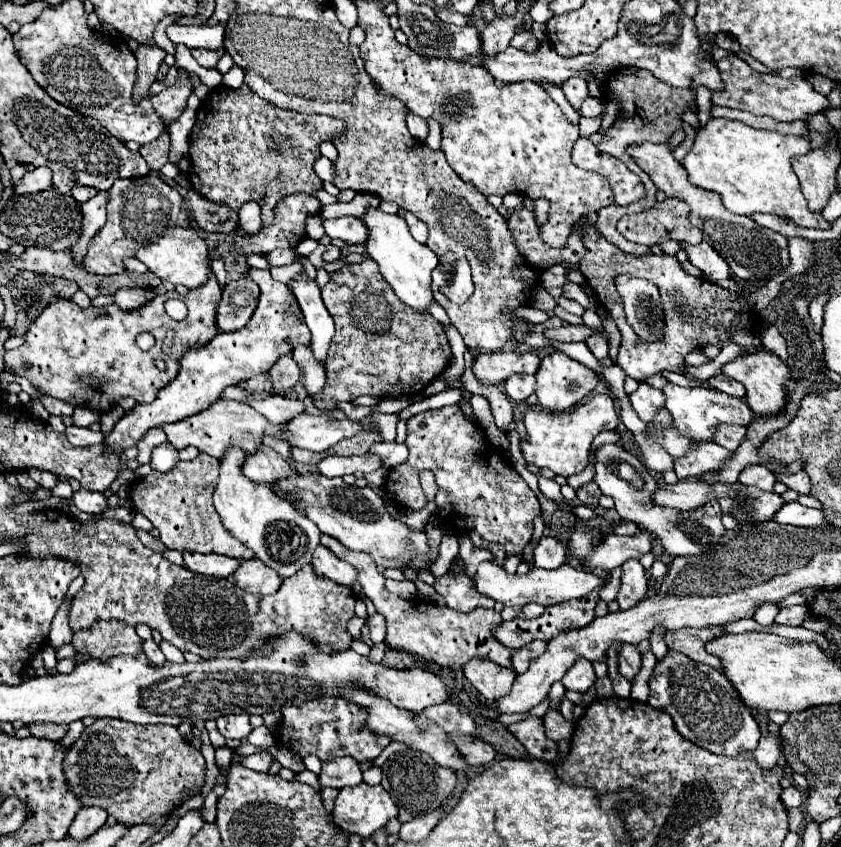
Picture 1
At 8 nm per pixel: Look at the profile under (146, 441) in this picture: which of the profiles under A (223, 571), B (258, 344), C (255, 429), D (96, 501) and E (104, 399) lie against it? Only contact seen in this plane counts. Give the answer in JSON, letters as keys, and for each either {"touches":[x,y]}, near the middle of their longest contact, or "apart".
{"A":"apart","B":{"touches":[145,433]},"C":{"touches":[164,434]},"D":"apart","E":"apart"}

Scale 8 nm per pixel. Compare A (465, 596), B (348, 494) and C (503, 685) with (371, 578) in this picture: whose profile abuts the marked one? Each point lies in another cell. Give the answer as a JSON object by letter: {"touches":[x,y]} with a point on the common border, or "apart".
{"A":{"touches":[461,611]},"B":{"touches":[352,549]},"C":{"touches":[485,659]}}

